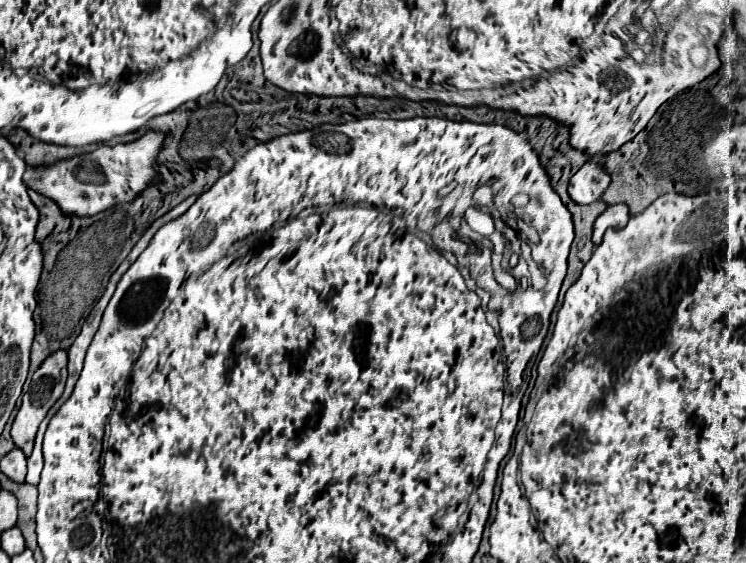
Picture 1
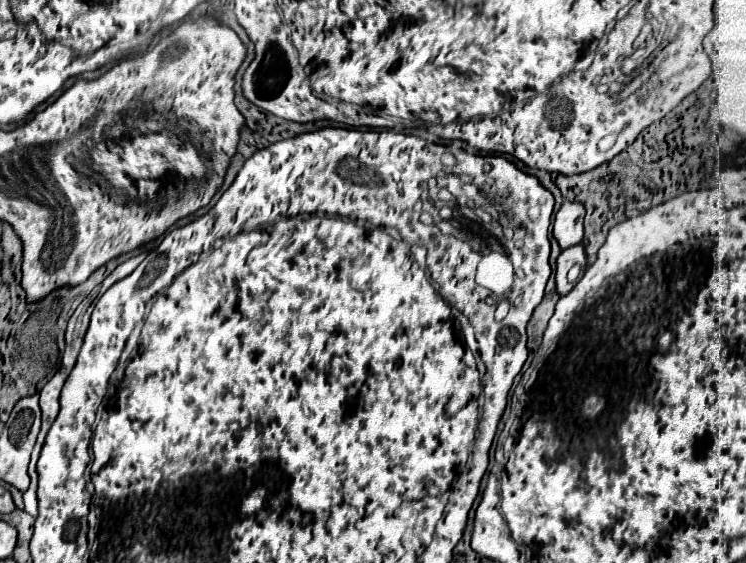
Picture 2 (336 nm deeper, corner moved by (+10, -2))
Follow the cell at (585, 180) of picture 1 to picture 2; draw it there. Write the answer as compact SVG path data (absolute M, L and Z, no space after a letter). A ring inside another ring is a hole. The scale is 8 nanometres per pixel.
M565 201L555 215L553 223L553 237L557 239L561 251L573 245L579 245L583 239L583 217L585 207L581 203Z

